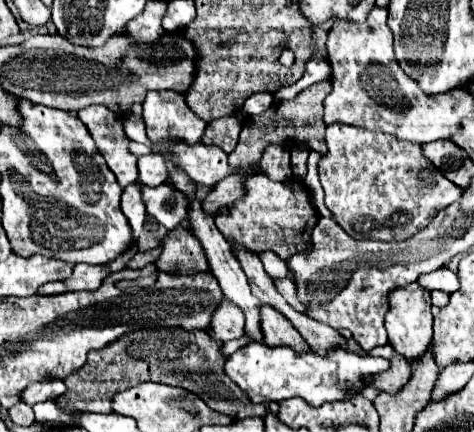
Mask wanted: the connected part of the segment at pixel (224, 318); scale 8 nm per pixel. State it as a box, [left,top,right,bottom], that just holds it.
[210,298,244,342]

